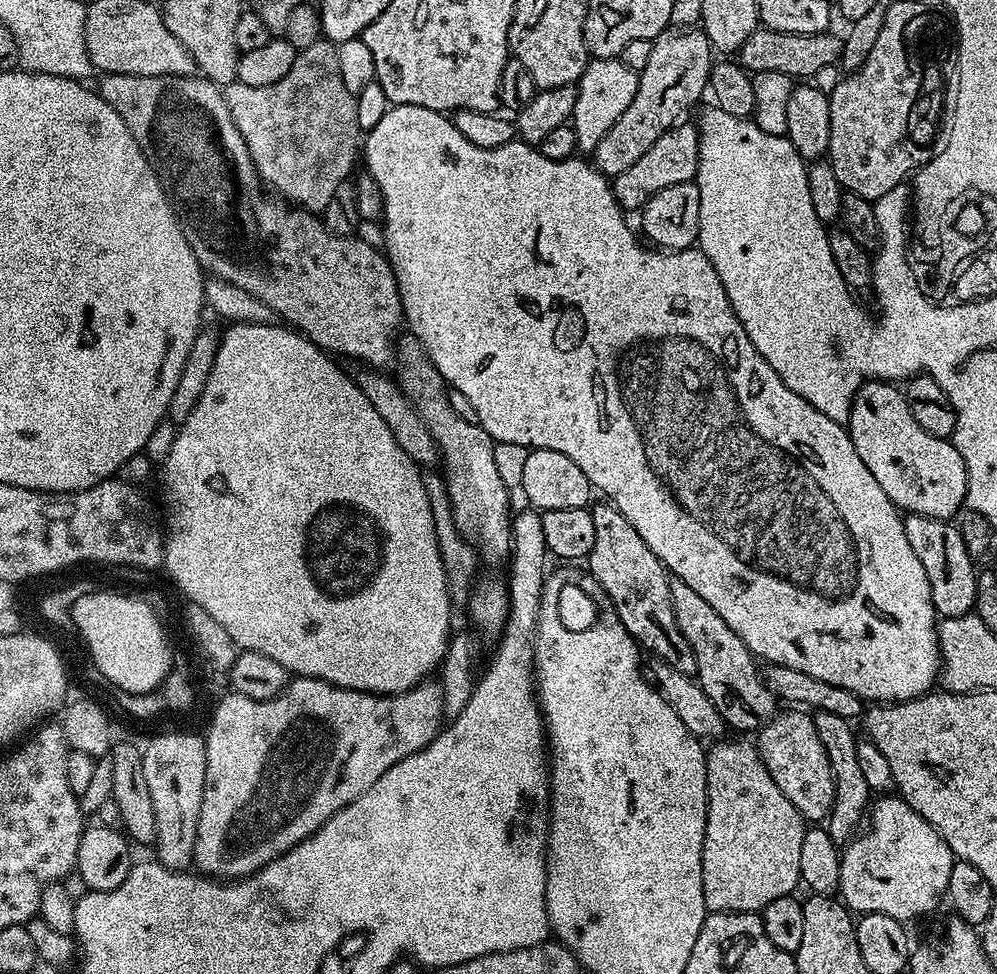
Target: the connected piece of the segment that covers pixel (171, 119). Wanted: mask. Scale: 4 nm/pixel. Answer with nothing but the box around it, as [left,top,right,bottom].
[98,73,402,368]

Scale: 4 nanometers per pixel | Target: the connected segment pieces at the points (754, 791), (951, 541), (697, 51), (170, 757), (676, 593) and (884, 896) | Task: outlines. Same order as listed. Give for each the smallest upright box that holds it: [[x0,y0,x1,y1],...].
[[702,740,806,913],[904,514,977,618],[594,27,713,178],[142,732,206,870],[672,580,778,718],[838,794,954,922]]

